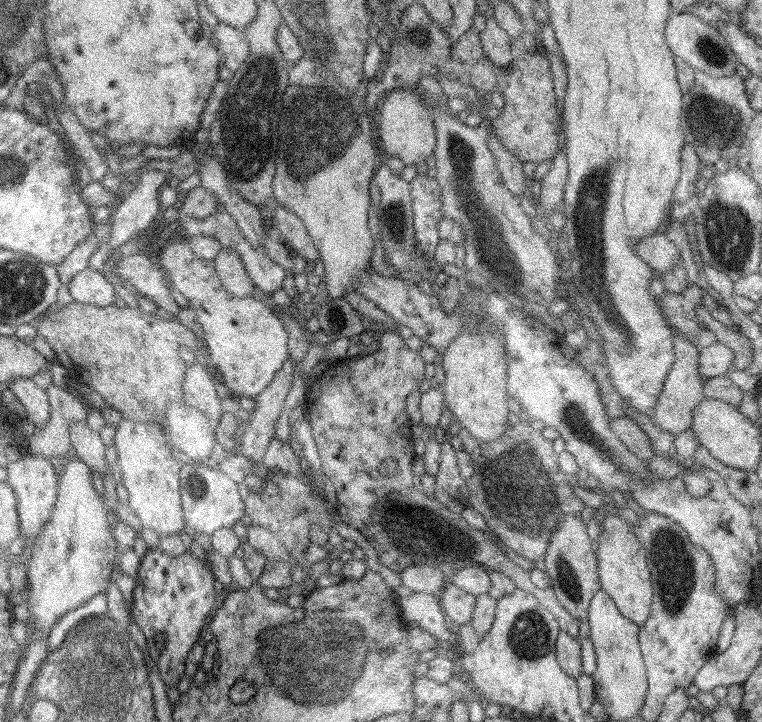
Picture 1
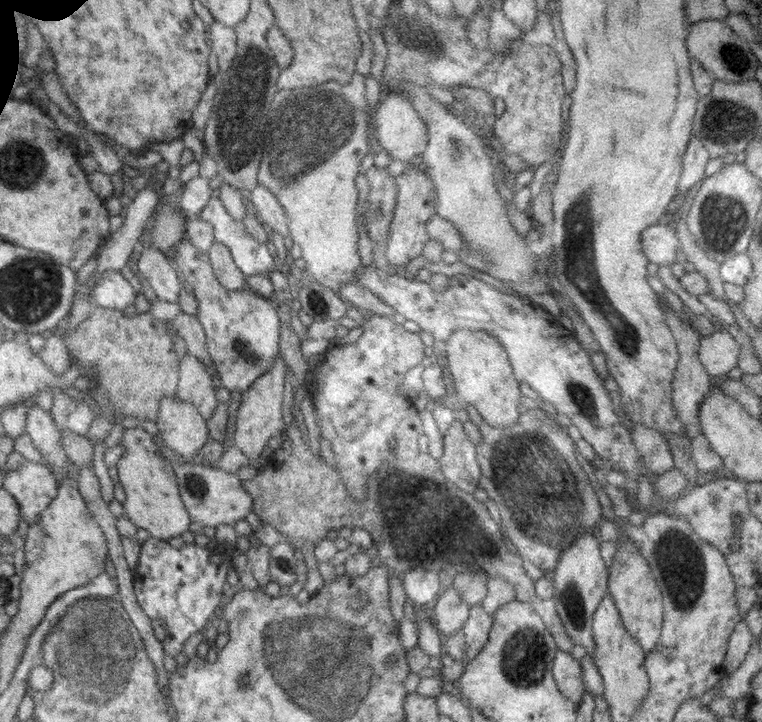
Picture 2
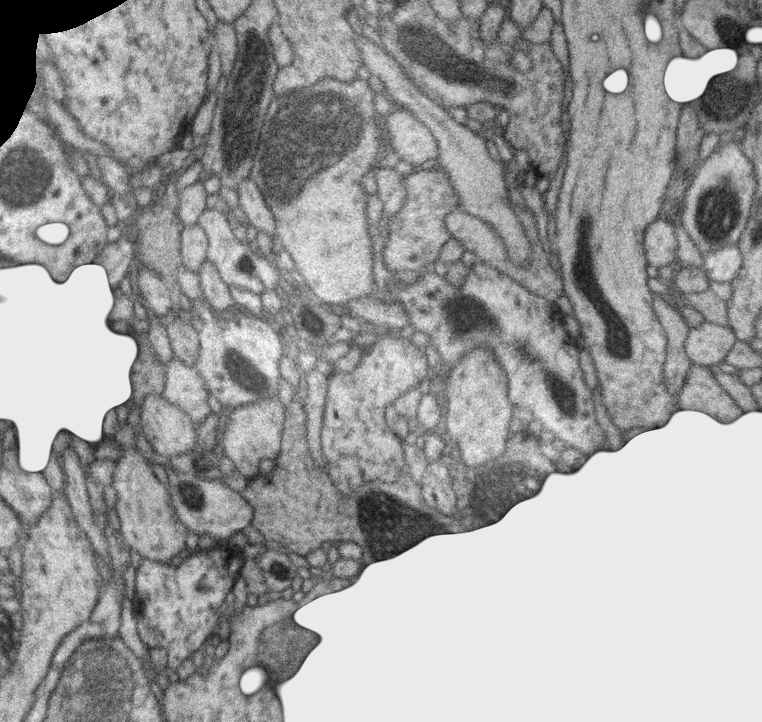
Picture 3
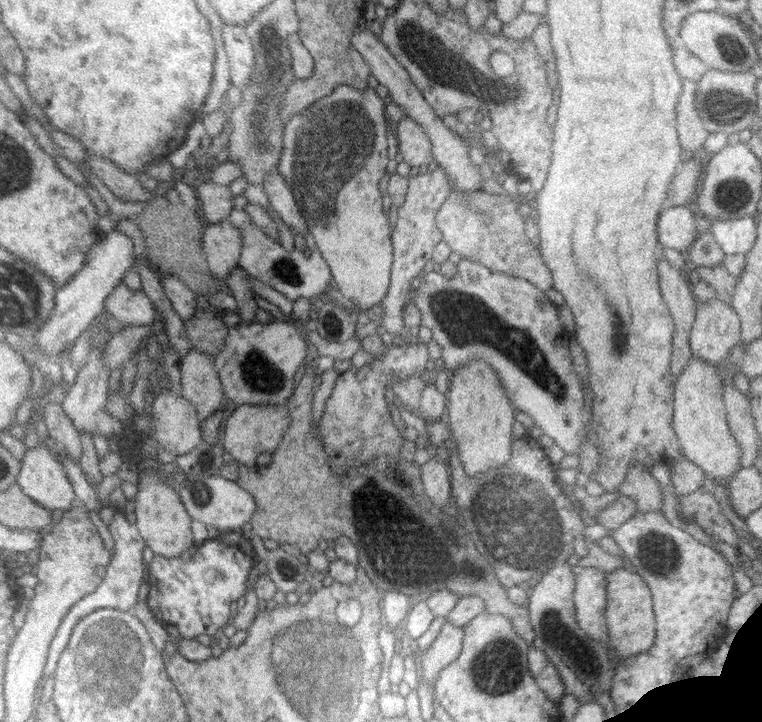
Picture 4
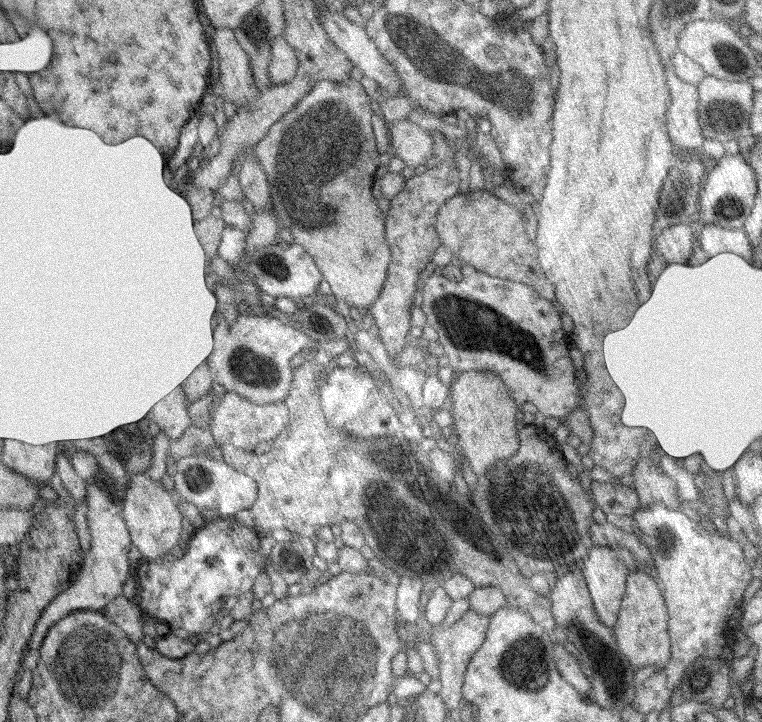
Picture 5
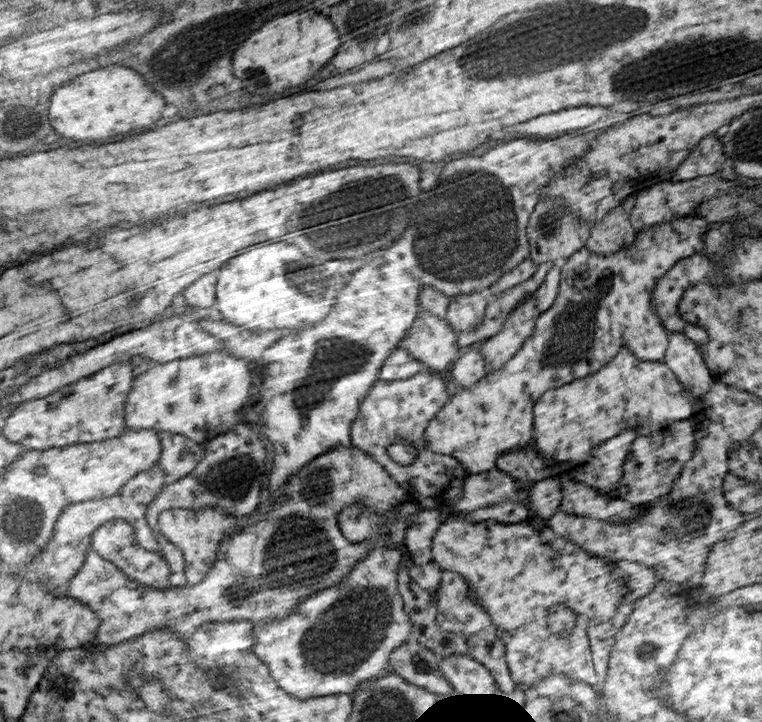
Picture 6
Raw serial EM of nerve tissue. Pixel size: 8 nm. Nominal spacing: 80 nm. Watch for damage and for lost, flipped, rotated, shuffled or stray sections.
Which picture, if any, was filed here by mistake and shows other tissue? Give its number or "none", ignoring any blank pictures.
6

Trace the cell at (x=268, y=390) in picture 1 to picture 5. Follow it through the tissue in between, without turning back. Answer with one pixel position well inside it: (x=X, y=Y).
(x=243, y=425)

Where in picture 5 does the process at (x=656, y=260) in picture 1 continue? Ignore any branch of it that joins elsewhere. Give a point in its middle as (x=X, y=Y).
(x=676, y=245)

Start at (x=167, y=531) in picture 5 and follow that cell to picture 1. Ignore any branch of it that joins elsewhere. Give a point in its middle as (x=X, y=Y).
(x=151, y=473)

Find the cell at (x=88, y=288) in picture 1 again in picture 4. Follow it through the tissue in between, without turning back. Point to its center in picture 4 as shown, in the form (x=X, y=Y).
(x=136, y=309)

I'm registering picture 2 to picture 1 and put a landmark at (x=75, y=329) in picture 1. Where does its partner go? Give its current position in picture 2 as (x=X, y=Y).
(x=90, y=337)

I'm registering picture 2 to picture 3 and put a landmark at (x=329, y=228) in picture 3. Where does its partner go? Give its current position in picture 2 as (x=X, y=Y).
(x=330, y=223)

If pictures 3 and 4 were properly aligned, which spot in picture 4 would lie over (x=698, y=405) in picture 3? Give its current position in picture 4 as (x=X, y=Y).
(x=693, y=424)

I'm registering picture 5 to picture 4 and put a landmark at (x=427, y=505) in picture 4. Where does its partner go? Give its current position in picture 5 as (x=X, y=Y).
(x=436, y=491)

